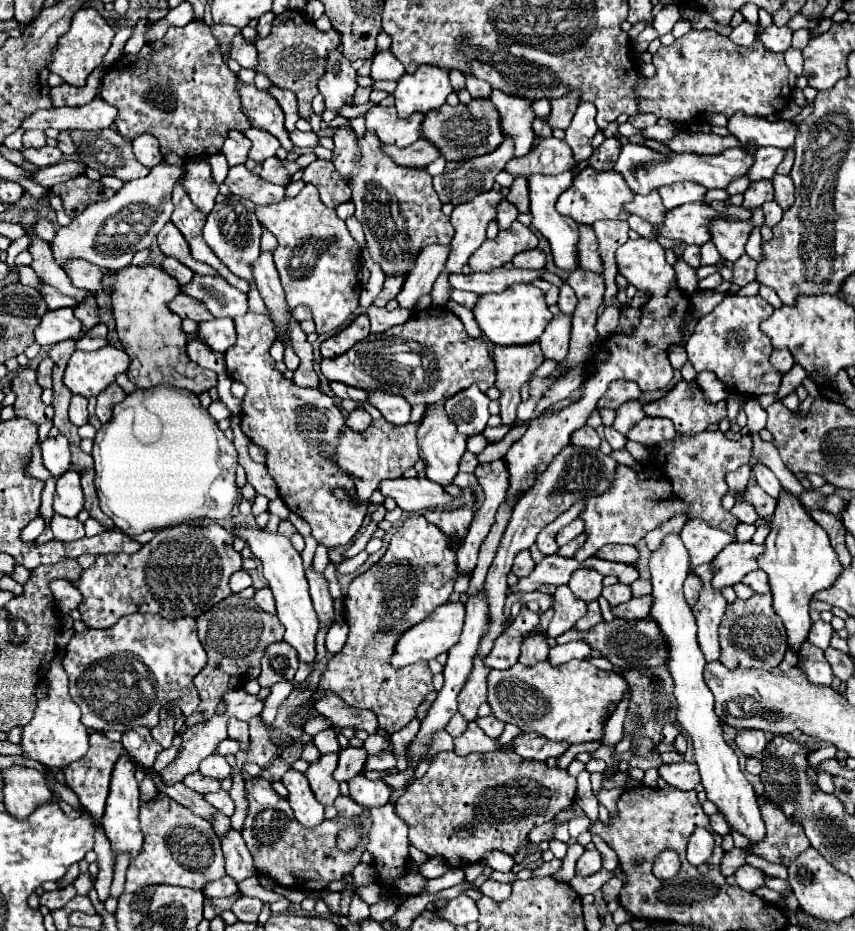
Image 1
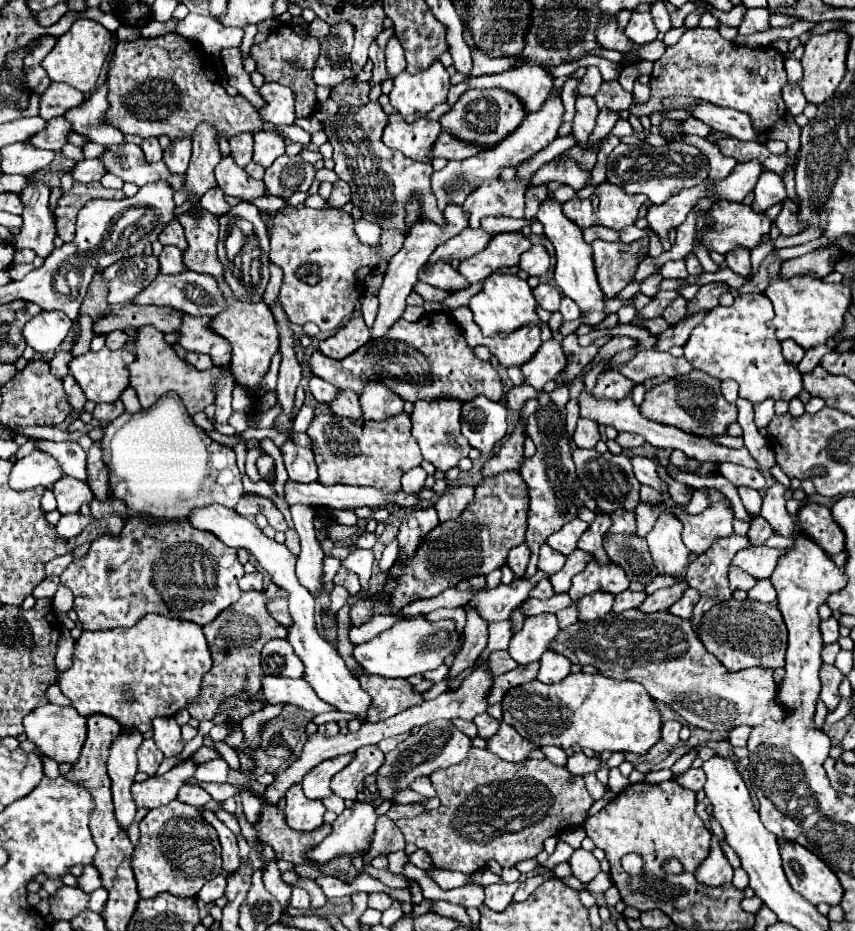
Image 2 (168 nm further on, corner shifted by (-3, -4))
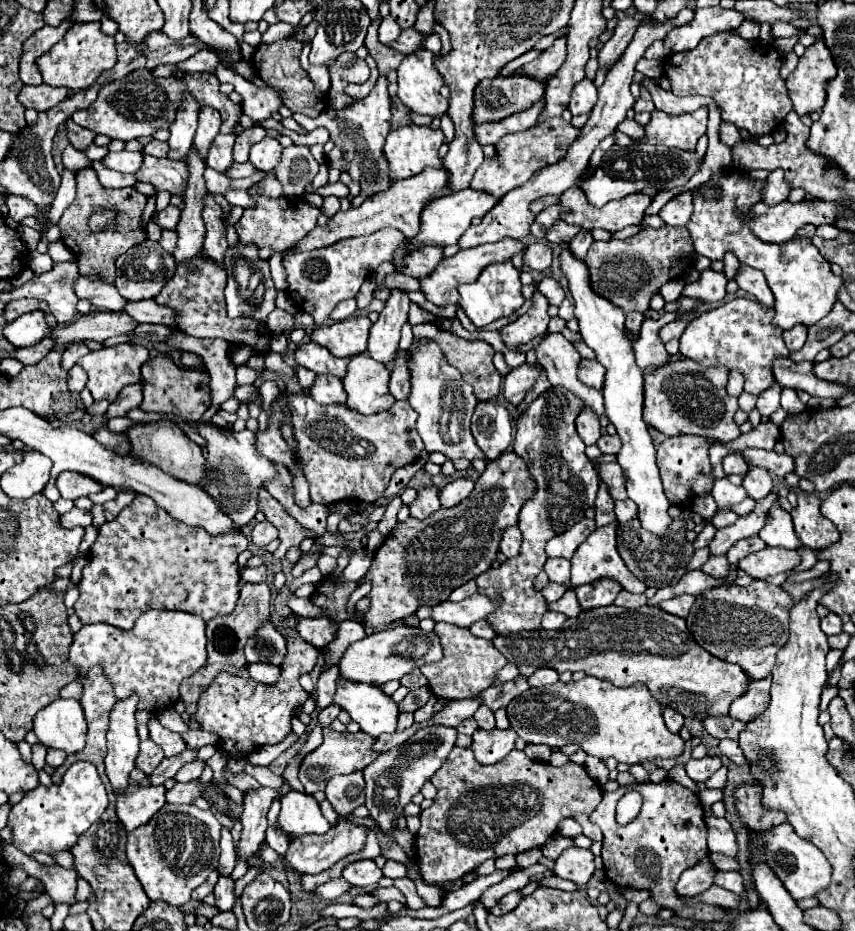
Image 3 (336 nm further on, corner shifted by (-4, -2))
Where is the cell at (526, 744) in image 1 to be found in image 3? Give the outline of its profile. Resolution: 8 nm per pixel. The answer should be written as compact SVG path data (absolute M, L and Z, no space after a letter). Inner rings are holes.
M512 727L492 729L492 731L478 729L472 735L472 739L474 741L472 741L470 749L474 751L476 759L482 765L490 765L490 763L498 763L500 759L504 759L512 751L518 735L516 735L516 731Z

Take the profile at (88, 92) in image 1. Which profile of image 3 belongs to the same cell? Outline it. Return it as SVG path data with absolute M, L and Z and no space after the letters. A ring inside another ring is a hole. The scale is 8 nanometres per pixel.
M38 85L38 87L24 87L18 95L20 103L26 109L36 109L38 113L44 113L46 109L56 107L60 101L68 97L68 89L64 87L50 87L50 85Z

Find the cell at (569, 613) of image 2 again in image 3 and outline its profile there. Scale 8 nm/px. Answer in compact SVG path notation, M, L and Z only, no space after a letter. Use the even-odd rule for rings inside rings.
M546 611L544 617L542 617L542 627L544 627L544 629L558 629L564 621L566 621L566 617L564 617L562 613Z

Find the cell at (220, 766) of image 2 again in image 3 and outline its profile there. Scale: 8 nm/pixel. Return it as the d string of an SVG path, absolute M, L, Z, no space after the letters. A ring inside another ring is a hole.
M192 761L192 763L186 763L186 765L174 775L174 779L176 779L176 781L182 781L182 783L194 781L194 779L198 779L198 777L202 775L204 767L206 767L204 761Z

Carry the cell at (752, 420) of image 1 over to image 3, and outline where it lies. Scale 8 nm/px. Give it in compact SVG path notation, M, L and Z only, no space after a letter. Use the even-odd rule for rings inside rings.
M774 385L774 387L770 387L770 389L766 389L764 393L758 395L756 409L760 411L762 419L768 419L780 407L780 391L782 391L782 387Z

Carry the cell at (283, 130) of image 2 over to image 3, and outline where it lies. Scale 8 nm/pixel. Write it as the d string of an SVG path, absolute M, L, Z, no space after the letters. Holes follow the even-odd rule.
M254 125L238 135L233 145L234 161L246 163L249 160L249 151L253 144L266 136L265 128Z

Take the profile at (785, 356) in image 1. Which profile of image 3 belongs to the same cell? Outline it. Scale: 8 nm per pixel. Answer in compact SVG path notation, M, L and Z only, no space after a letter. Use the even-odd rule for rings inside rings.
M796 325L790 331L784 331L784 341L786 341L786 347L790 351L798 351L806 343L806 327L804 325Z

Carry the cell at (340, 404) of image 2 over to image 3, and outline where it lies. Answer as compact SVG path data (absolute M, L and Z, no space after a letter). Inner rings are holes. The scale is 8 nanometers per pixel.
M318 375L314 387L310 389L310 397L320 405L348 401L348 395L344 393L344 383L334 375Z

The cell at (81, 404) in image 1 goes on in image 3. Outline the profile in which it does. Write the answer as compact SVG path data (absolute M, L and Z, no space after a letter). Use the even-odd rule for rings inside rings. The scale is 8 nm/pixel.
M74 365L70 371L68 371L68 389L70 391L82 391L86 385L86 373L84 369L80 369L78 365Z

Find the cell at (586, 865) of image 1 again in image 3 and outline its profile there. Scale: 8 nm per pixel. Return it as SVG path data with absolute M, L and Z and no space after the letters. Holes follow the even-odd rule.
M570 847L556 859L552 873L578 885L586 885L594 873L594 855L590 849Z

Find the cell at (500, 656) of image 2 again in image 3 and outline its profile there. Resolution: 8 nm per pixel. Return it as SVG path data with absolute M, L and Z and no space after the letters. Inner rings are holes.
M438 623L434 629L440 635L440 641L444 645L444 659L438 663L432 663L432 665L422 665L420 671L428 677L430 691L436 697L442 697L442 699L474 697L482 689L490 687L496 681L498 671L504 669L504 665L508 665L508 661L504 661L502 653L498 649L494 649L492 641L472 637L468 629L460 629L460 627L448 625L448 623Z

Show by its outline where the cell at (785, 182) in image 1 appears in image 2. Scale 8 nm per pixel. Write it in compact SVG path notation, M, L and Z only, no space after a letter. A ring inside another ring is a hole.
M789 199L783 201L783 209L781 209L779 217L775 219L775 225L781 231L781 235L797 235L807 229L807 225L803 225L799 221L799 207Z

